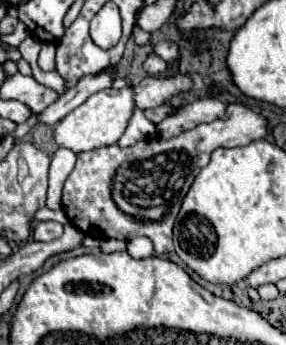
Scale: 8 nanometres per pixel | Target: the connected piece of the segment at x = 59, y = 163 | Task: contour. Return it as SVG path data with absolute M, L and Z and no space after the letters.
M58 149L52 157L52 165L50 165L50 185L48 185L48 199L46 199L46 207L50 209L58 209L60 207L60 197L62 197L62 185L66 181L66 177L72 171L72 151L68 149Z

